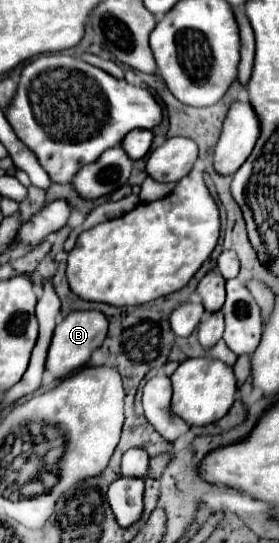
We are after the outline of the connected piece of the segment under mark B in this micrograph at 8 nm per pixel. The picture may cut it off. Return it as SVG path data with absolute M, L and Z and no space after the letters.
M89 309L89 311L71 311L57 327L51 339L49 355L47 355L47 371L53 373L53 377L63 379L71 375L75 369L87 365L91 353L103 343L107 335L107 317L101 311Z

